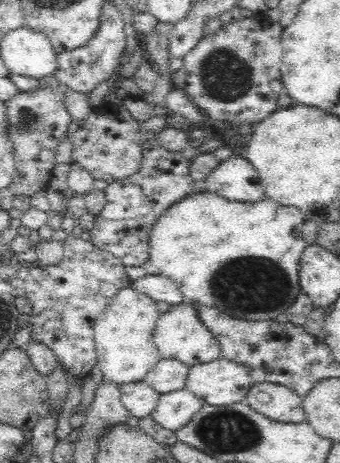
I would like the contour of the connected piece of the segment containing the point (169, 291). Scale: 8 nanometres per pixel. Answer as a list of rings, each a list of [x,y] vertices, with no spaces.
[[[146,275],[131,282],[131,286],[136,291],[148,295],[154,301],[164,301],[168,305],[174,306],[185,301],[183,293],[172,279],[161,275]]]

